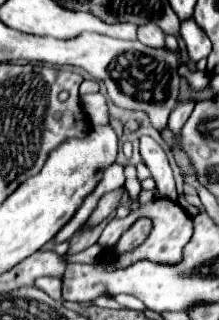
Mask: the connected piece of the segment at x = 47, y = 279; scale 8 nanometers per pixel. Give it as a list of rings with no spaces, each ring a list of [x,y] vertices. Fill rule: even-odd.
[[[44,276],[44,278],[38,278],[36,282],[34,282],[34,286],[36,288],[40,288],[40,290],[44,290],[48,296],[54,296],[56,300],[60,300],[60,278],[56,278],[56,276]]]

